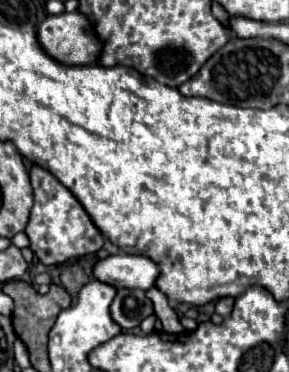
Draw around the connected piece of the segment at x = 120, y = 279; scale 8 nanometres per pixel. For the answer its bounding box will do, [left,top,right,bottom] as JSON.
[92,254,158,290]

